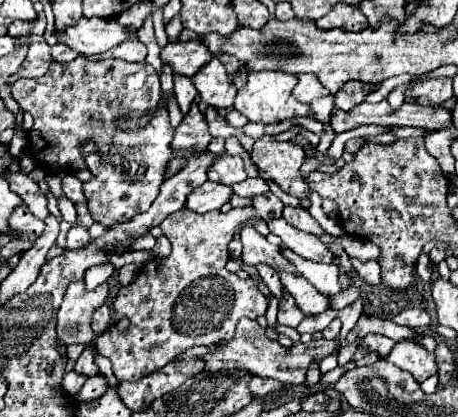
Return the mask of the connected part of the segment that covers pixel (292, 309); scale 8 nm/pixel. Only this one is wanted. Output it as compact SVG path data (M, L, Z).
M282 289L282 299L280 299L280 307L278 307L278 323L288 325L288 327L298 327L298 323L304 317L306 315L300 311L294 297L286 289Z

